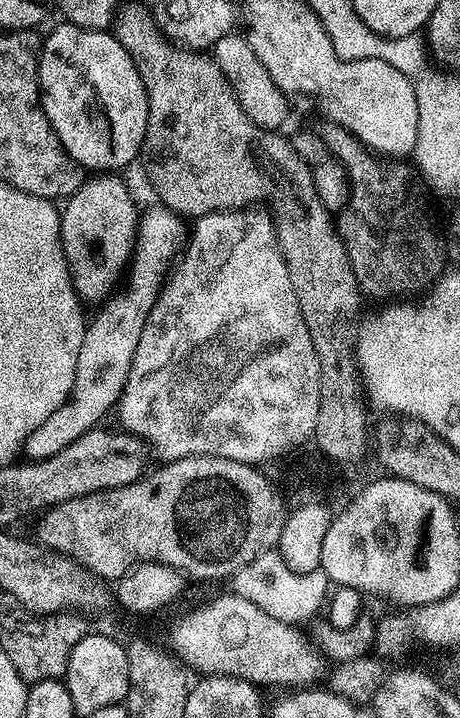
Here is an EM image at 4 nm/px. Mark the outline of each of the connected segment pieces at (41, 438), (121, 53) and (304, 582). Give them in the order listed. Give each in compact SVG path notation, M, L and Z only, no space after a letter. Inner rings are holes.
M155 207L145 216L143 213L139 217L136 246L124 290L107 297L99 305L100 313L87 321L82 350L78 350L78 370L74 370L71 396L62 407L54 410L54 414L50 414L50 418L46 418L46 422L42 422L42 426L38 426L38 430L34 430L34 434L26 438L22 452L28 455L25 457L29 461L45 460L58 454L58 450L66 450L70 442L78 442L82 434L97 427L103 421L100 419L119 403L120 394L128 381L130 366L134 362L134 354L138 350L138 338L142 338L142 330L146 326L146 318L160 297L170 265L177 259L176 251L179 248L181 251L186 240L185 221L169 208Z
M60 22L60 25L45 38L44 45L38 48L38 75L40 77L40 107L43 108L49 124L54 130L54 134L58 134L58 138L66 150L66 154L74 163L96 174L112 174L120 170L116 168L124 168L131 160L135 161L139 157L140 147L146 138L148 99L146 98L146 90L142 86L142 78L138 74L138 70L134 66L130 54L126 54L122 42L118 42L111 31L89 32L88 29L79 28L76 24Z
M279 550L258 554L246 566L242 566L231 577L235 595L254 602L254 606L266 610L266 614L278 618L278 622L304 626L304 623L325 607L330 595L330 581L323 570L317 570L310 574L294 574L290 566L282 558Z

